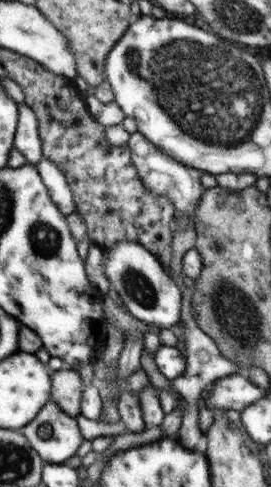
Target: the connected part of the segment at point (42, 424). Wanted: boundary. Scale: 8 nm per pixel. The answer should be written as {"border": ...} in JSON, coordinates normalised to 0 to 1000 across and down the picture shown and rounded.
{"border":[[[192,821],[70,885],[96,895],[114,920],[144,930],[166,953],[240,953],[244,945],[280,936],[314,903],[280,856],[240,850]]]}

